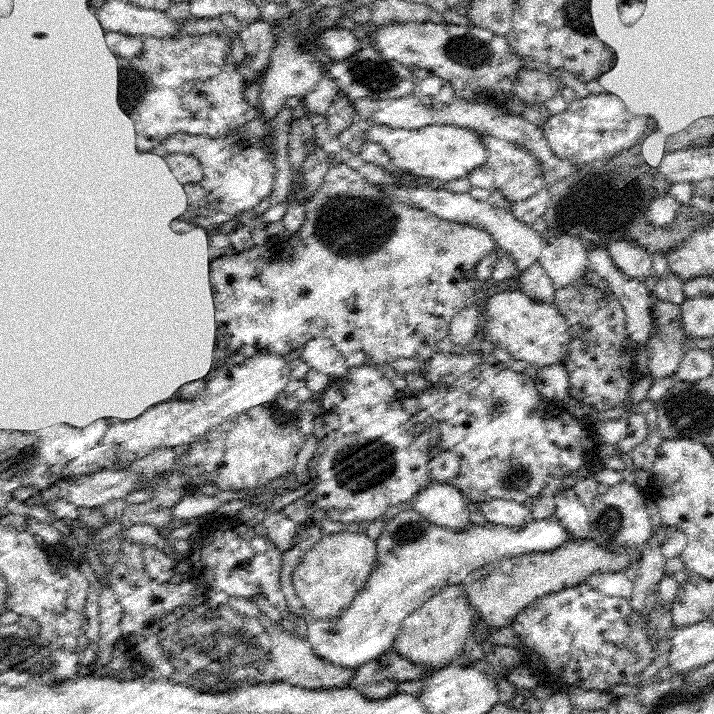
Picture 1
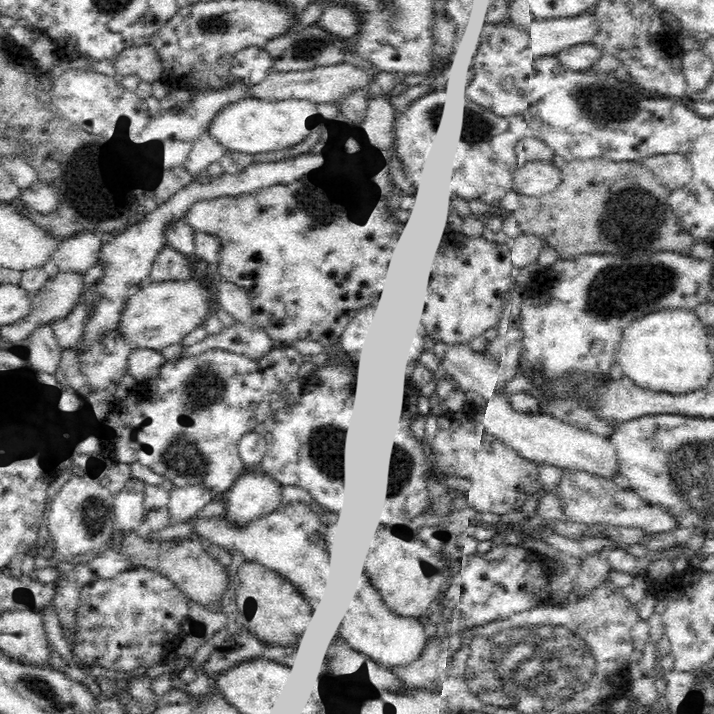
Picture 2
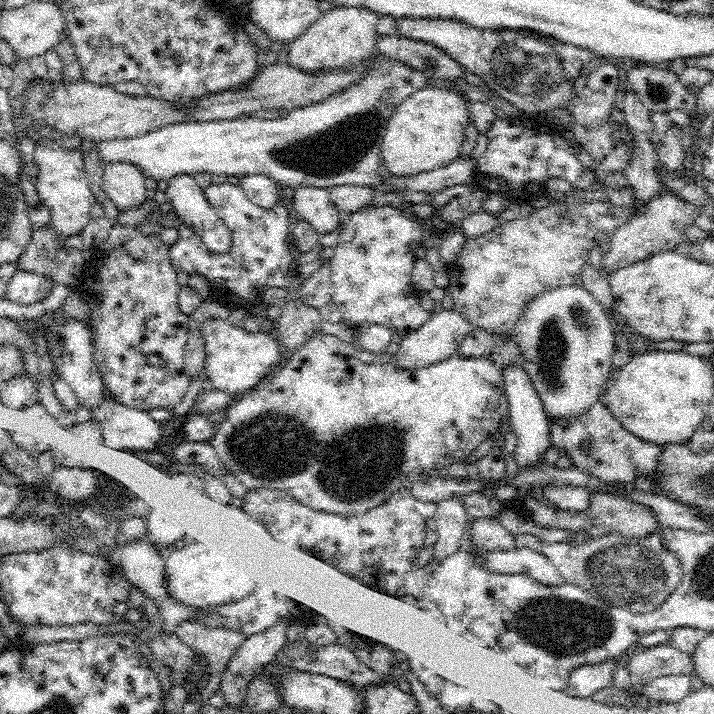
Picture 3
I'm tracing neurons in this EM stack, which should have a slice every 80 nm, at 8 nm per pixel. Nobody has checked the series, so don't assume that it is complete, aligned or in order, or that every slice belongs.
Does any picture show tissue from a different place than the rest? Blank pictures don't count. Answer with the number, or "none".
none

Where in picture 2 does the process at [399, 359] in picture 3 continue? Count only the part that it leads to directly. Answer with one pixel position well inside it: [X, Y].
[538, 438]

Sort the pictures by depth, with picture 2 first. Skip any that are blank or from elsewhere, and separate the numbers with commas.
2, 1, 3

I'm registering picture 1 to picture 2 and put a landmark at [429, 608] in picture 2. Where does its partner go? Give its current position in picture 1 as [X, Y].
[306, 614]

